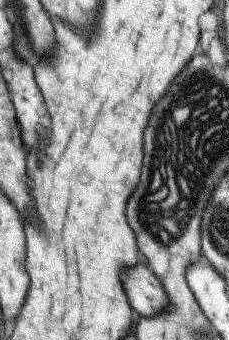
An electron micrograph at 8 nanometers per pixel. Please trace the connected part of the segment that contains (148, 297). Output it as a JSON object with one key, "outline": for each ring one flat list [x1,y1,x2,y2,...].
{"outline":[[137,265,137,269,129,269,123,281,125,281,127,299,140,316,155,317,165,309,169,309,169,297,163,283,145,265]]}

